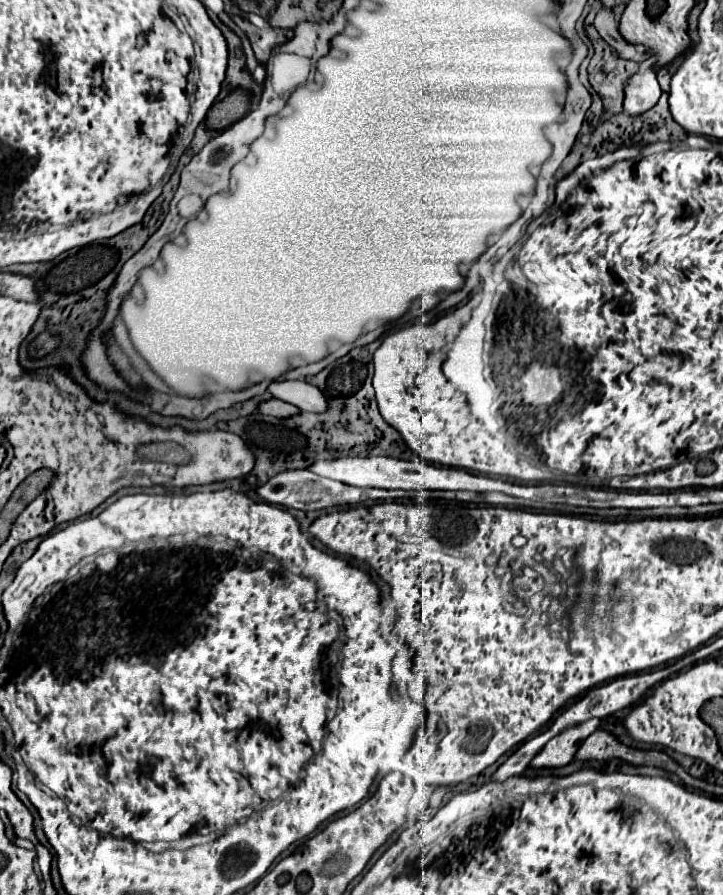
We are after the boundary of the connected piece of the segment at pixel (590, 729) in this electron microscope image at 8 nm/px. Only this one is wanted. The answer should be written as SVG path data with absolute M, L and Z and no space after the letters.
M588 719L580 725L568 727L564 729L564 733L558 733L556 737L552 737L552 741L548 741L548 745L544 745L544 749L532 759L534 769L556 769L556 767L564 767L572 761L576 749L580 747L580 743L596 731L596 727L600 725L600 719Z

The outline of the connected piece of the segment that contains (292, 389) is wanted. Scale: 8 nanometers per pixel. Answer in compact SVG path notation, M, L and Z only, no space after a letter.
M276 381L270 385L268 391L272 393L272 397L292 403L302 411L308 411L308 413L328 411L328 403L322 391L306 381Z

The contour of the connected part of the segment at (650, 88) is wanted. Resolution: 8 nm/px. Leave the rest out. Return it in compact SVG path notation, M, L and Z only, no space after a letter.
M646 69L638 85L624 83L624 113L640 115L656 105L660 99L660 85L654 69Z

